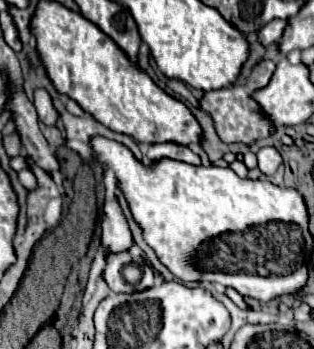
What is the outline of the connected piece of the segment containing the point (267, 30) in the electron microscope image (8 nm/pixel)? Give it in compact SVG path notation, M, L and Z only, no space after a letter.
M270 21L270 25L264 25L260 31L258 31L258 41L262 45L270 45L270 43L276 43L278 37L282 35L282 29L286 27L286 21Z

